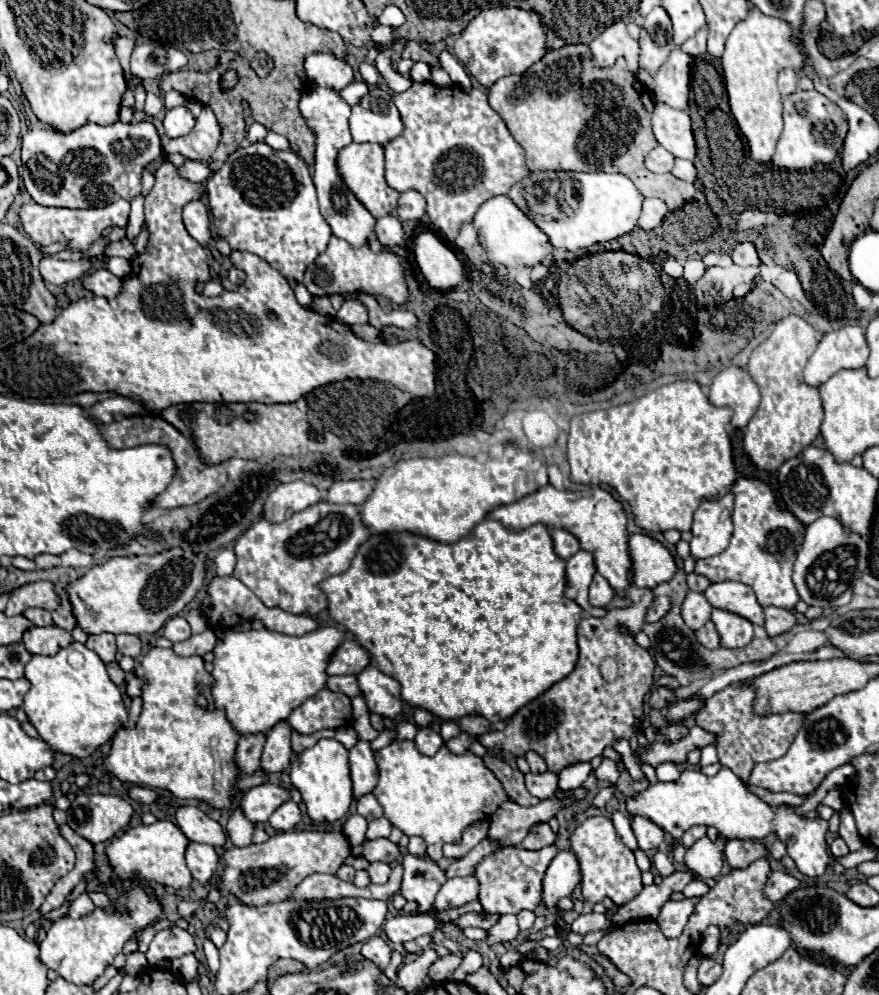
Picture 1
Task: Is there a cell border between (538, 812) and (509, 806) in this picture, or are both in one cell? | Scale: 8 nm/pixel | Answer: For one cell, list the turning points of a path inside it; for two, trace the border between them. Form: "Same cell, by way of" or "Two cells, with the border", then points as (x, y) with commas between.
Same cell, by way of (527, 811)

